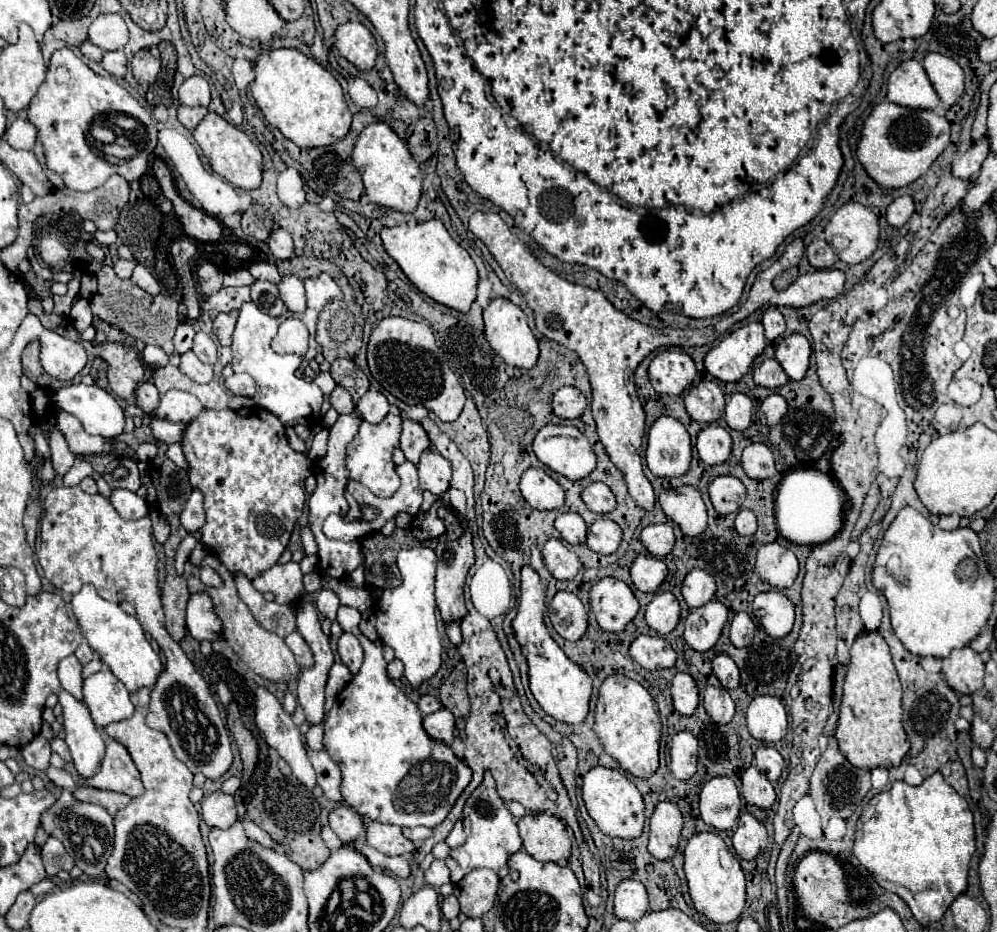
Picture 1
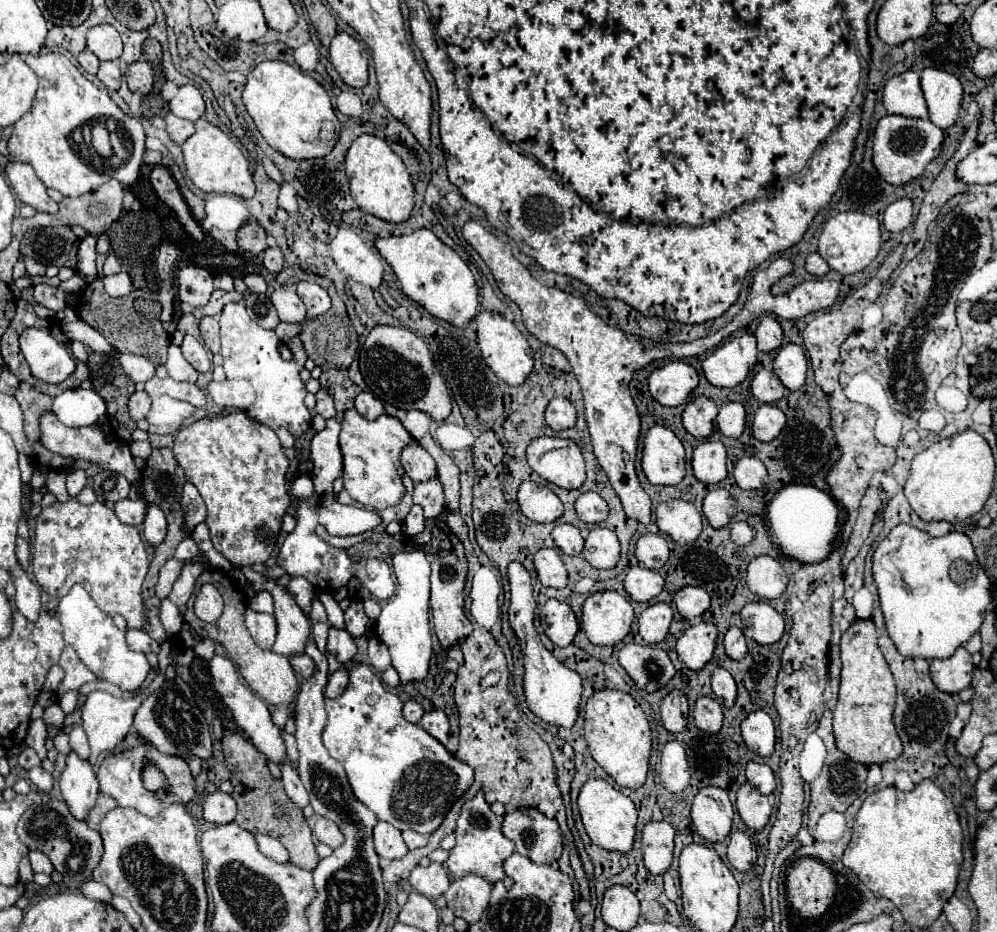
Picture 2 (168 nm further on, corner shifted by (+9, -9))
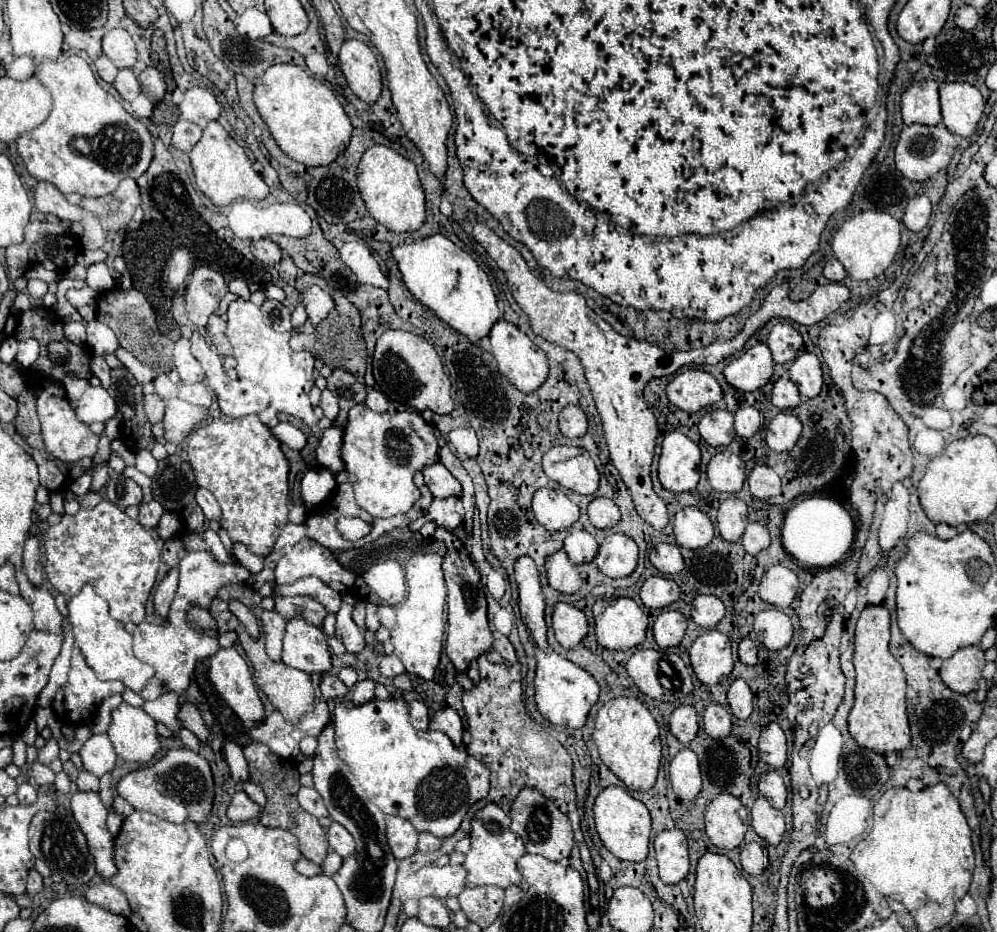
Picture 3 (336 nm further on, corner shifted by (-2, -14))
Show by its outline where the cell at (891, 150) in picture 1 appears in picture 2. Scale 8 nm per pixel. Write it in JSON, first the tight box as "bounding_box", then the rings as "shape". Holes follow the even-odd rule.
{"bounding_box":[872,116,944,186],"shape":[[[884,116],[878,120],[874,130],[874,144],[872,144],[872,164],[878,176],[894,186],[902,186],[924,172],[924,168],[940,154],[944,140],[944,132],[934,126],[928,118],[904,118],[904,116]]]}

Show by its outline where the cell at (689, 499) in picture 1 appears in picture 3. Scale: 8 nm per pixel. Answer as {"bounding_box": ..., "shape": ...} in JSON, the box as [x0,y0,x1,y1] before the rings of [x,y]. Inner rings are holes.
{"bounding_box":[673,507,713,549],"shape":[[[683,507],[675,513],[673,533],[677,545],[685,549],[701,549],[709,545],[713,541],[713,531],[711,519],[695,507]]]}

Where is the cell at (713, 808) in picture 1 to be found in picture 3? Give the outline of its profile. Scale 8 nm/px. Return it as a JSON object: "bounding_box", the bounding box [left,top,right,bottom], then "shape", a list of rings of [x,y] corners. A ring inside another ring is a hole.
{"bounding_box":[705,793,747,851],"shape":[[[729,793],[717,795],[705,813],[707,837],[719,849],[731,851],[743,843],[747,831],[747,815],[741,801]]]}

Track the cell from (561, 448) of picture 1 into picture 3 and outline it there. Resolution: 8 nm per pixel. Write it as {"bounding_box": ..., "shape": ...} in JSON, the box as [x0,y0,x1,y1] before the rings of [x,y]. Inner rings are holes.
{"bounding_box":[543,447,599,495],"shape":[[[553,447],[543,455],[543,469],[549,479],[581,495],[593,495],[599,487],[599,471],[585,451],[559,461],[559,447]]]}

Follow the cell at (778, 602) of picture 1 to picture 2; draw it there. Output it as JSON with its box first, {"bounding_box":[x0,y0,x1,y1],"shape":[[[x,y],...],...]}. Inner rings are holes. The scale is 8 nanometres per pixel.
{"bounding_box":[742,602,784,644],"shape":[[[750,602],[742,608],[744,634],[758,644],[774,644],[784,634],[784,618],[768,602]]]}

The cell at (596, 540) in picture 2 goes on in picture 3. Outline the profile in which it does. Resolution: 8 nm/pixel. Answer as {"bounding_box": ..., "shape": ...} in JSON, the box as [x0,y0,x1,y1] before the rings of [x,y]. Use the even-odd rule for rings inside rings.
{"bounding_box":[595,533,639,577],"shape":[[[613,533],[603,539],[599,545],[599,553],[595,557],[595,563],[601,573],[607,577],[627,577],[635,571],[639,559],[639,547],[637,543],[623,535]]]}

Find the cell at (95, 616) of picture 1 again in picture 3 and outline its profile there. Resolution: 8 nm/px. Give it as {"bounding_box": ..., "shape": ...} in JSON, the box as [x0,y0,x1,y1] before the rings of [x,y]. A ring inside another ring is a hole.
{"bounding_box":[67,585,155,693],"shape":[[[83,585],[83,589],[69,597],[67,601],[67,611],[69,611],[69,623],[73,627],[73,635],[75,635],[75,643],[81,649],[87,665],[95,671],[97,679],[103,681],[111,681],[111,679],[119,679],[127,689],[141,693],[141,689],[147,685],[147,681],[155,675],[153,667],[139,661],[133,655],[131,649],[131,635],[125,631],[121,621],[115,621],[109,615],[109,607],[107,601],[103,597],[99,597],[91,585]]]}

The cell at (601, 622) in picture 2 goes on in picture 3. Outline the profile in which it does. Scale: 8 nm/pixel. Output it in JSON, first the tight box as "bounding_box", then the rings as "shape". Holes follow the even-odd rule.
{"bounding_box":[593,597,649,651],"shape":[[[627,597],[601,599],[593,605],[595,635],[599,645],[611,651],[627,651],[643,643],[649,617]]]}

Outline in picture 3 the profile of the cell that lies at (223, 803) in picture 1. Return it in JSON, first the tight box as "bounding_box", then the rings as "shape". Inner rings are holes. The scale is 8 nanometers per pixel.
{"bounding_box":[227,791,261,823],"shape":[[[237,791],[237,793],[233,795],[233,799],[231,799],[231,803],[229,803],[229,809],[227,809],[227,817],[229,817],[231,821],[243,823],[243,821],[257,819],[259,815],[261,815],[261,807],[259,807],[255,801],[251,801],[245,791]]]}

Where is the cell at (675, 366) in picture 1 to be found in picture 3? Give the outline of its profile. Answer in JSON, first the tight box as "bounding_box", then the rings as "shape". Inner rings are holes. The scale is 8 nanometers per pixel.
{"bounding_box":[667,369,723,413],"shape":[[[687,369],[671,379],[671,383],[667,385],[667,399],[677,409],[695,413],[703,407],[719,403],[723,399],[723,391],[711,373]]]}

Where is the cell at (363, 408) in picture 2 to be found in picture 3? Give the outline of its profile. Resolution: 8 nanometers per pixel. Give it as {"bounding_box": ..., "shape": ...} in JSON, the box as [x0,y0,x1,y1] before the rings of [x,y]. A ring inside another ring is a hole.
{"bounding_box":[365,389,389,411],"shape":[[[371,389],[371,391],[367,393],[365,403],[367,403],[373,411],[387,411],[387,407],[389,407],[389,401],[385,399],[385,395],[381,395],[381,393],[375,391],[375,389]]]}

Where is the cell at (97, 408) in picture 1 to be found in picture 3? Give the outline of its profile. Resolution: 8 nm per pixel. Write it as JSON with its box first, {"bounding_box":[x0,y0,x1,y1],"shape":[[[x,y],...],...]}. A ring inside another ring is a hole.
{"bounding_box":[75,385,117,425],"shape":[[[89,385],[83,393],[83,397],[79,399],[77,411],[75,411],[77,419],[87,425],[95,423],[95,421],[105,423],[105,421],[113,419],[115,413],[117,413],[117,403],[109,395],[109,391],[101,385],[97,385],[97,387]]]}

